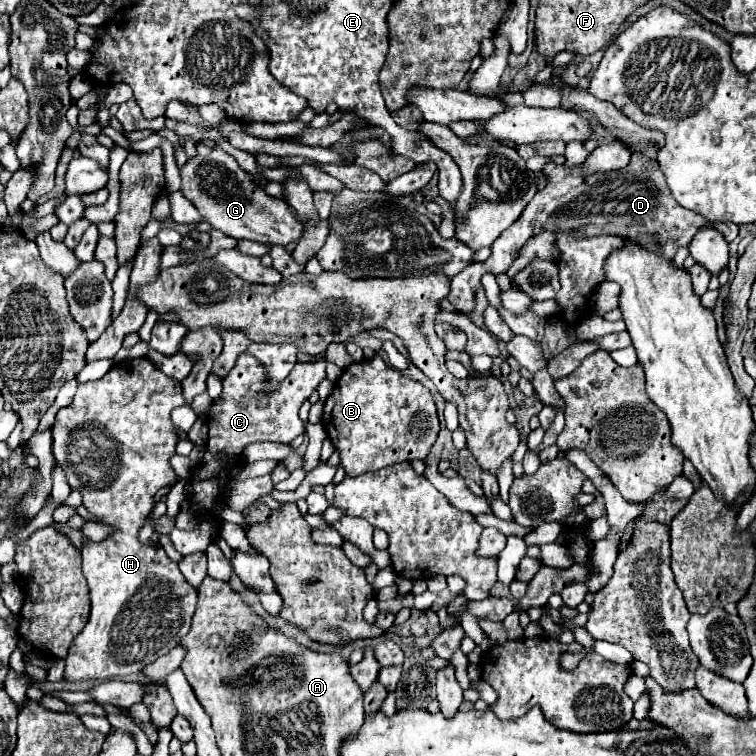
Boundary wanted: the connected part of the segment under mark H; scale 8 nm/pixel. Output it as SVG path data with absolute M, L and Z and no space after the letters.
M146 357L116 363L100 381L80 383L74 401L68 409L60 409L52 427L52 453L66 471L72 489L84 497L84 507L98 517L100 523L116 527L116 533L100 543L84 541L82 571L90 587L90 619L82 633L72 641L64 669L66 681L104 681L114 677L128 677L142 671L148 663L174 649L190 631L190 621L196 611L196 589L188 585L160 545L142 545L138 531L154 507L154 495L162 487L174 487L178 475L170 467L170 457L176 453L176 427L170 421L170 411L184 405L182 387L176 379L164 375Z

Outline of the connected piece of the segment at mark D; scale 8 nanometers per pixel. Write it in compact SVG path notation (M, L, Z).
M638 153L632 155L626 167L616 169L616 171L598 171L598 173L586 175L580 165L566 167L566 165L556 165L554 161L548 161L544 165L544 173L550 175L548 185L534 195L534 199L528 203L520 219L494 241L494 245L490 247L492 255L484 263L468 265L452 279L452 291L448 295L448 301L460 313L468 313L476 305L474 293L480 285L482 273L486 271L492 271L494 275L504 273L510 267L510 263L516 259L524 243L530 239L536 227L548 227L548 229L568 227L568 231L576 235L618 233L618 235L630 237L632 241L644 245L650 251L658 251L668 261L674 259L680 247L688 247L692 237L702 227L714 227L718 233L724 235L728 243L738 237L738 225L712 223L700 217L698 213L684 209L672 197L666 185L664 173L658 167L658 161L638 155Z

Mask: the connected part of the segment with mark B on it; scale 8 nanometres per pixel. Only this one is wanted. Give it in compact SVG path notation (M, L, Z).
M380 355L370 363L360 361L344 369L324 403L322 425L332 445L340 451L340 465L348 477L380 471L402 461L424 459L440 429L436 405L428 389L386 365Z

